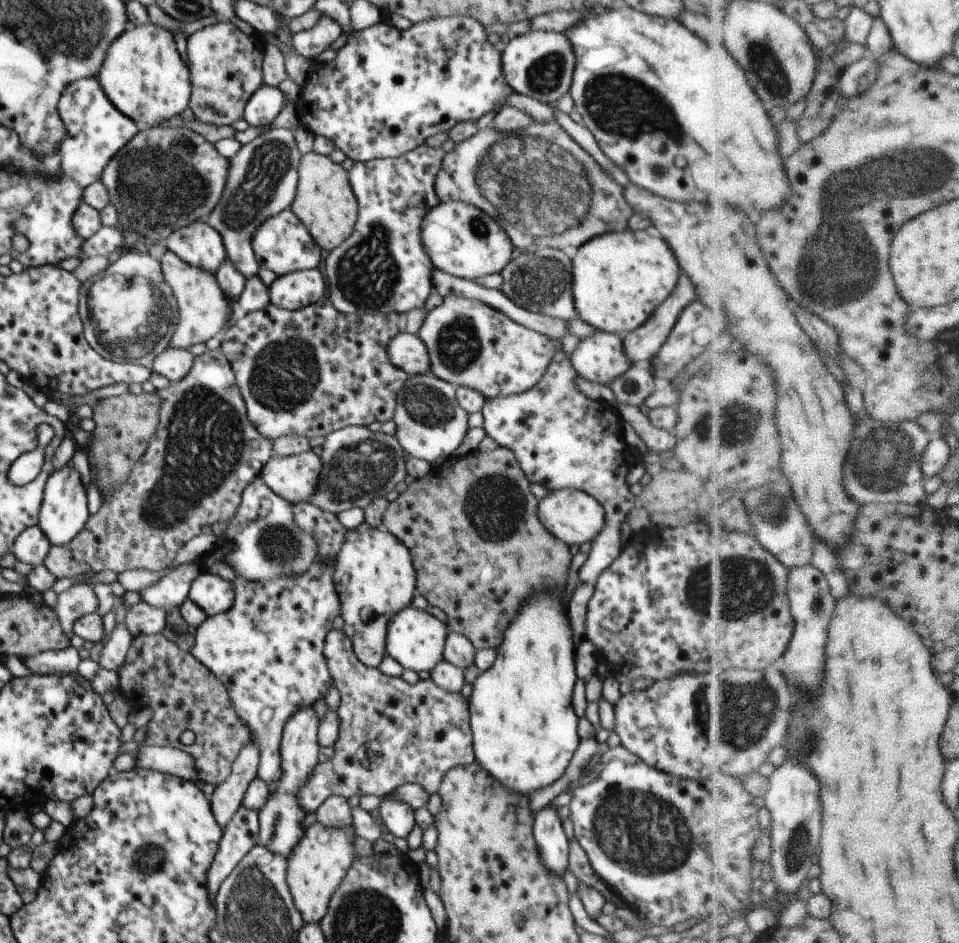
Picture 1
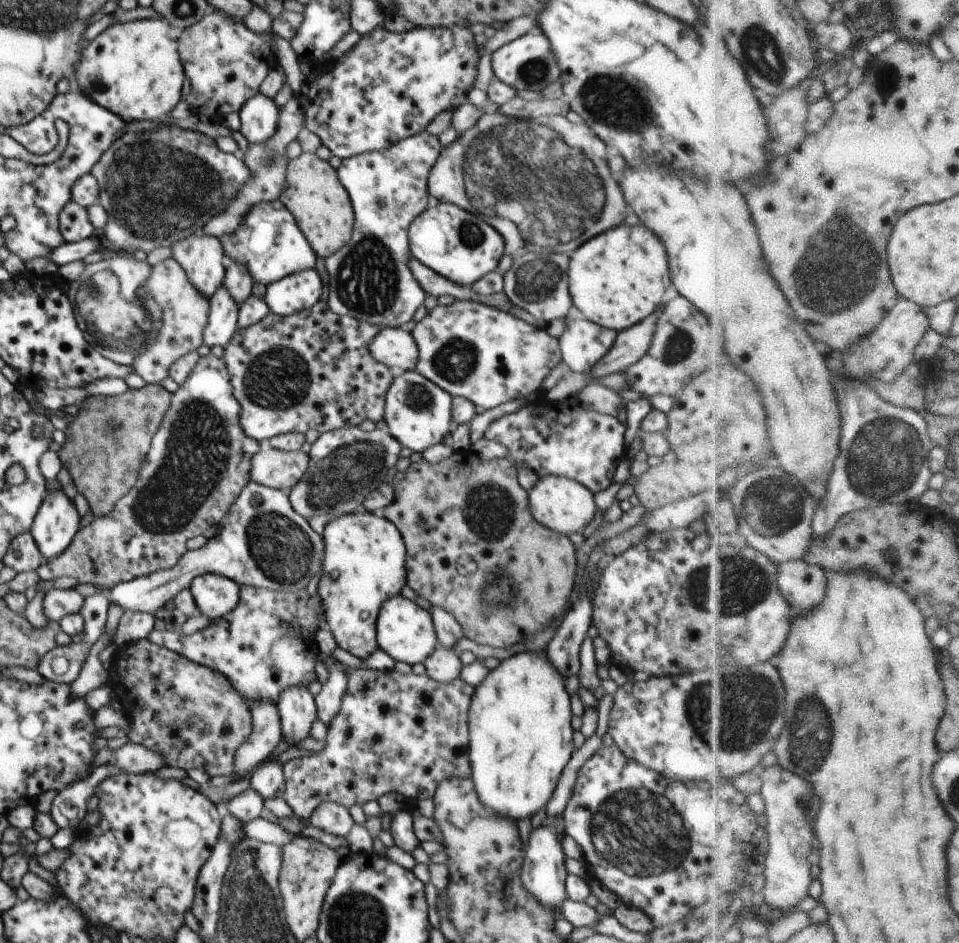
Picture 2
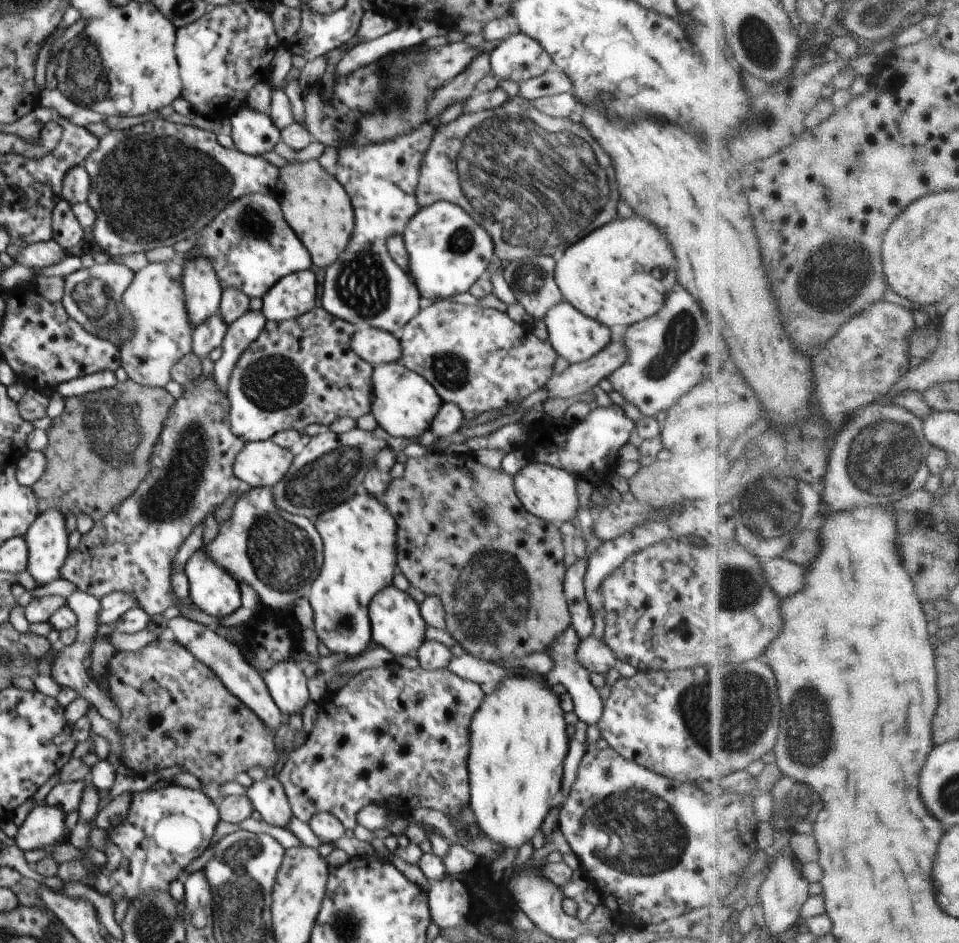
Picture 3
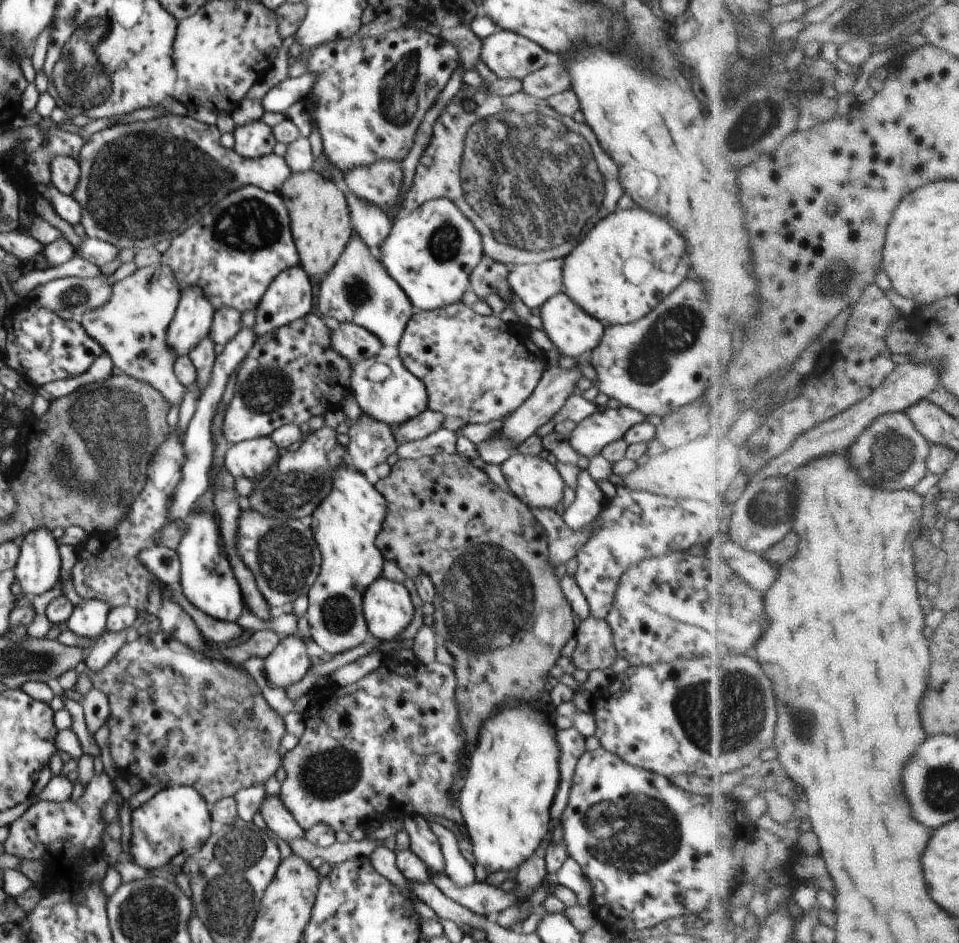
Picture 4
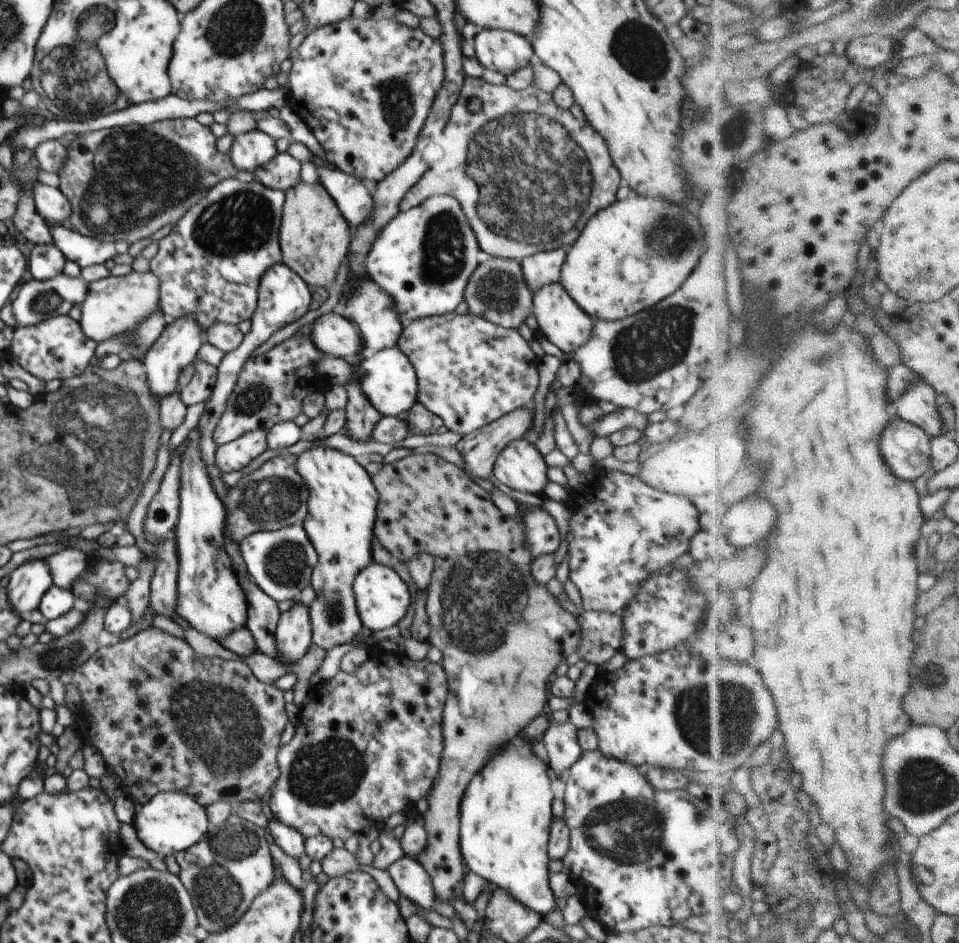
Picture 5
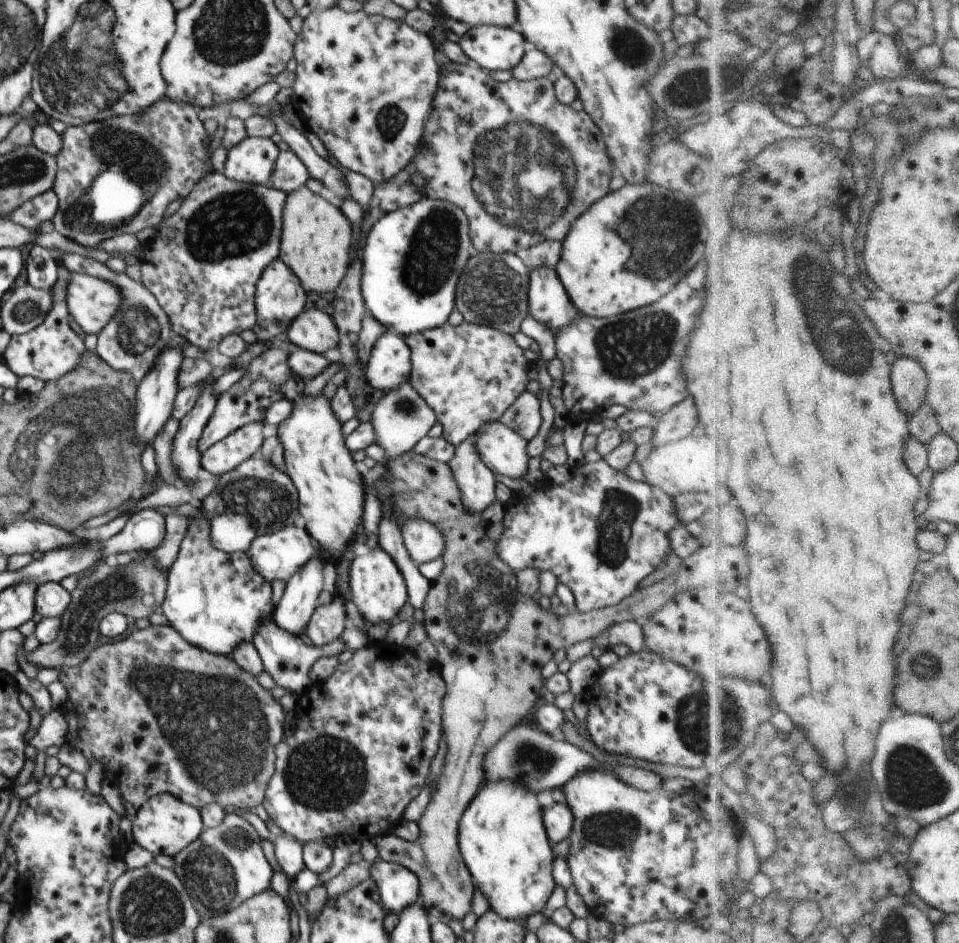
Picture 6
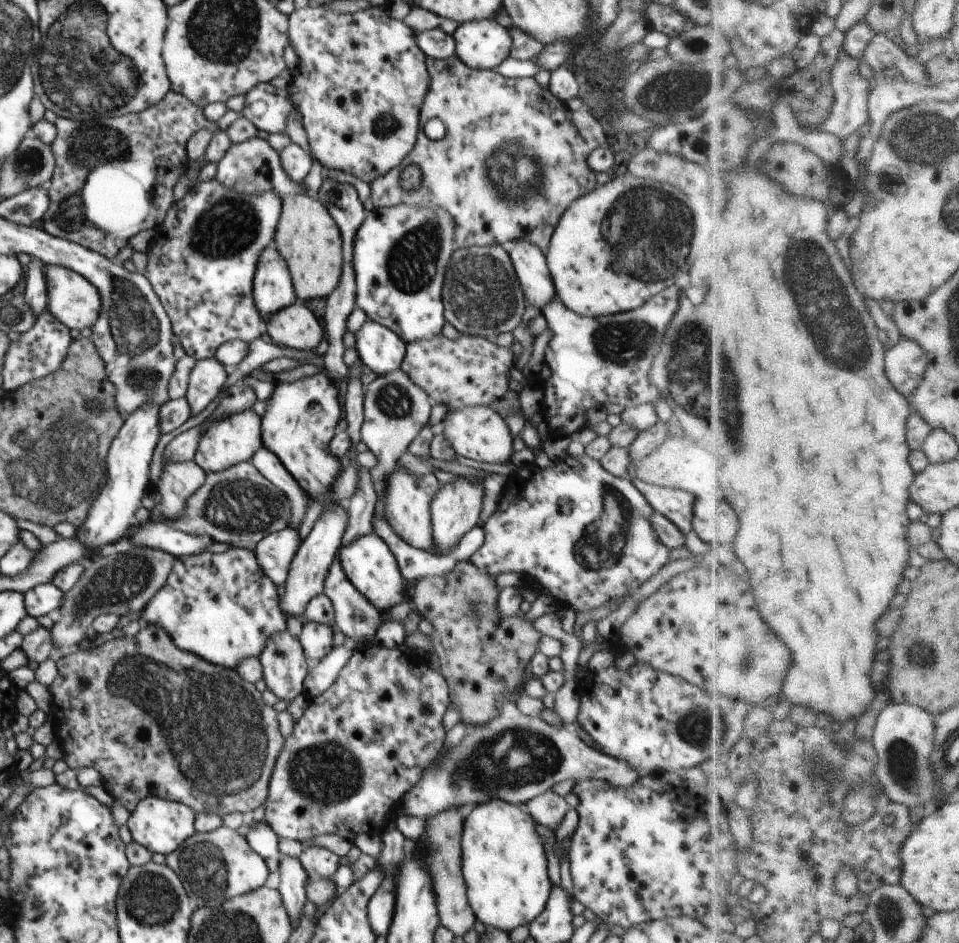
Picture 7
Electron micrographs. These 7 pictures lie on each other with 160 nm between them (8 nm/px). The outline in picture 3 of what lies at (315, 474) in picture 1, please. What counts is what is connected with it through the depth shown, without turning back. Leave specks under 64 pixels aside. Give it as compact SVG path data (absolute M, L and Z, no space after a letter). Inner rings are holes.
M272 439L258 442L252 441L246 443L235 458L233 473L243 481L244 485L248 488L273 487L286 476L295 456L290 449L278 446Z

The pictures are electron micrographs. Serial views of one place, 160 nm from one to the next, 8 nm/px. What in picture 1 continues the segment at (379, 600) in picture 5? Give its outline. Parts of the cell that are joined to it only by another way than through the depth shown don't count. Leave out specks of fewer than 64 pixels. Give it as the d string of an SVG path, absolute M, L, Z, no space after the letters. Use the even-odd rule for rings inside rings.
M408 606L398 611L398 614L395 614L389 622L385 646L386 654L408 670L414 670L417 673L422 670L432 672L435 666L443 660L448 633L447 623L441 622L423 609Z

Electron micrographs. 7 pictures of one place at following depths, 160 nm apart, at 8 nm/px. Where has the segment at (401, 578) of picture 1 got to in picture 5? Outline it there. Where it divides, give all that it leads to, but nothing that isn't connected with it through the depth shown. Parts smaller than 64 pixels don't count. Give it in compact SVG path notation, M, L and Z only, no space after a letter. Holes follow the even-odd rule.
M322 445L296 456L295 466L309 490L308 514L302 525L318 555L318 562L311 574L311 585L316 593L316 598L309 606L312 640L327 651L334 646L354 641L363 627L355 601L353 582L358 573L373 561L372 539L379 494L366 469L353 456Z

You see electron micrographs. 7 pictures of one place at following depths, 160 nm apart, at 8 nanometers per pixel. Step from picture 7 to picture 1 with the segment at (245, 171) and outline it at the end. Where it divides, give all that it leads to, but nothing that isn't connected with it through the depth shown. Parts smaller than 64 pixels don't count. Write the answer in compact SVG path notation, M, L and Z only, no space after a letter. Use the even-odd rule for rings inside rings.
M264 83L246 103L243 119L253 127L262 128L271 125L284 108L286 98L278 87Z

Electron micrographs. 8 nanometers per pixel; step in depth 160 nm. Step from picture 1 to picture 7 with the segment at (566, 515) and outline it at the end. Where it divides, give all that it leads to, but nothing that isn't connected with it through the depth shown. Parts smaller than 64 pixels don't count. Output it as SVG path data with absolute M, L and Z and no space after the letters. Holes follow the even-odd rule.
M493 406L462 407L459 411L448 411L440 423L439 431L447 438L455 454L484 464L506 464L511 460L513 436L506 419Z

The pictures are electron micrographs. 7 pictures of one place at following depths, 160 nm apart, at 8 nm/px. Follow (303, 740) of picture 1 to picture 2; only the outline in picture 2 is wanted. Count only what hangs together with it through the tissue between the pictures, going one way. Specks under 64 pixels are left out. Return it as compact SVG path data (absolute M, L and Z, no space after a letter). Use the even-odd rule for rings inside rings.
M286 686L276 700L282 726L282 737L290 747L310 736L317 718L315 697L304 686Z

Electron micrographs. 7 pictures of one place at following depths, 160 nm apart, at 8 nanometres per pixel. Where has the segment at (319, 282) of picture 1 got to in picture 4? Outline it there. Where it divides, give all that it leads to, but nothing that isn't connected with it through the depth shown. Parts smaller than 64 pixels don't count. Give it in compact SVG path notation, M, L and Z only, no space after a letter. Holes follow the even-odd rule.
M300 266L280 271L268 285L259 305L255 308L256 321L253 326L257 338L266 333L273 333L277 328L289 325L305 317L312 310L312 286L309 274Z

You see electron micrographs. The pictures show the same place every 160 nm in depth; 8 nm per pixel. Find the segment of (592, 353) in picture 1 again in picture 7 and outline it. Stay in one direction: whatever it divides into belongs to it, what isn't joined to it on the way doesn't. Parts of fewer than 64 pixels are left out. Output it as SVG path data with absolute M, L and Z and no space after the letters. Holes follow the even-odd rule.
M526 238L516 241L518 245L508 254L528 304L541 310L556 298L556 289L545 254Z

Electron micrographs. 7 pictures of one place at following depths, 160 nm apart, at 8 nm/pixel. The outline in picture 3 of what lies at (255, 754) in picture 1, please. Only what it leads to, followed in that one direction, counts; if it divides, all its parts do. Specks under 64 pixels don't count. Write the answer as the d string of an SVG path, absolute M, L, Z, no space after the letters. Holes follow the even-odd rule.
M183 616L168 620L167 626L172 630L175 640L185 646L200 662L210 667L221 678L224 686L239 698L246 707L254 711L254 714L261 718L268 730L276 733L282 726L284 715L276 706L274 699L270 696L268 687L264 679L260 677L258 671L244 658L240 648L226 637L218 635L214 627L188 620Z

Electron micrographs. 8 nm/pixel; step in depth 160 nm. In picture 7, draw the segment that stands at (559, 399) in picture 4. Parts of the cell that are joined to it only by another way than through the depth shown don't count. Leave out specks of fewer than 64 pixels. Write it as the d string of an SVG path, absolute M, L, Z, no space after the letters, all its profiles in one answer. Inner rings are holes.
M466 477L441 485L430 503L435 538L435 549L430 552L438 554L452 548L469 530L476 527L482 512L482 502L484 502L484 487L480 483L469 481Z

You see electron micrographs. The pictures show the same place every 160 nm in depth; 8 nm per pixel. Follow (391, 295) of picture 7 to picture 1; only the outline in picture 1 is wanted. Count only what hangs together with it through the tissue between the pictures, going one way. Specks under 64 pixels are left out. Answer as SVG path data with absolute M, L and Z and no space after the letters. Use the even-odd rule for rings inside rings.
M464 201L441 202L431 208L421 222L421 241L436 269L469 281L501 273L513 259L508 233L483 210Z

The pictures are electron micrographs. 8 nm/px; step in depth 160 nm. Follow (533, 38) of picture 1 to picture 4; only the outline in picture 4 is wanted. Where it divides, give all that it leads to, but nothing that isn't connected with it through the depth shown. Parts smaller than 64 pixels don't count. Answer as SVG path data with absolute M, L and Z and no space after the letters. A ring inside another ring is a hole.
M498 30L482 41L481 61L500 79L521 81L525 76L540 70L548 60L548 51L536 42L514 31Z

